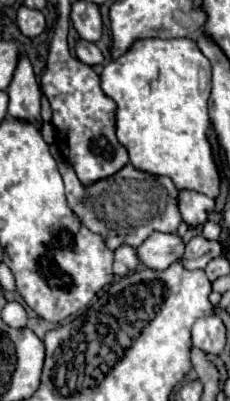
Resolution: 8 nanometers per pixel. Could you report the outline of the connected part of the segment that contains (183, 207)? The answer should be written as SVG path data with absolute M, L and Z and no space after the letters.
M180 191L178 195L180 217L188 227L198 227L208 221L208 215L214 211L214 199L198 191Z

